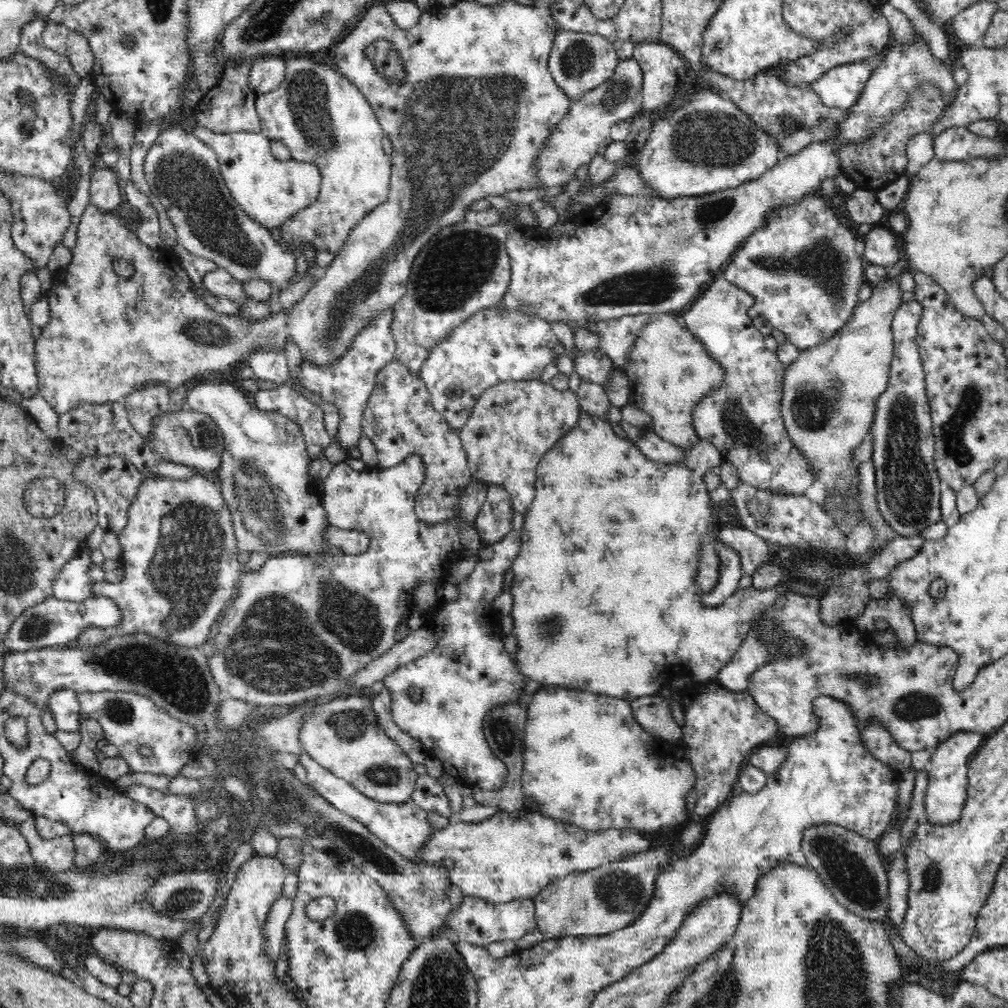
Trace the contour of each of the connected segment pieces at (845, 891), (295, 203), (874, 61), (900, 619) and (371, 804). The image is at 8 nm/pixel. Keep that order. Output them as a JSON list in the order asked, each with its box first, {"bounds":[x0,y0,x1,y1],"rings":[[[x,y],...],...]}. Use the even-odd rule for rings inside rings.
[{"bounds":[801,824,889,922],"rings":[[[822,824],[808,828],[801,839],[801,847],[805,863],[818,871],[820,879],[825,882],[834,898],[857,918],[868,918],[886,922],[889,910],[889,878],[887,866],[880,858],[878,843],[869,838],[862,837],[853,831],[842,829],[834,824]]]},{"bounds":[193,125,321,229],"rings":[[[196,125],[193,136],[214,149],[219,160],[219,169],[227,187],[242,211],[266,229],[281,228],[292,215],[304,210],[314,199],[318,199],[321,187],[319,168],[310,162],[286,161],[274,157],[270,151],[270,140],[261,132],[235,132],[216,134]]]},{"bounds":[808,55,881,109],"rings":[[[876,55],[864,61],[835,66],[822,74],[808,88],[814,91],[826,106],[849,109],[858,100],[867,78],[870,78],[871,72],[881,63],[881,59],[881,55]]]},{"bounds":[854,593,917,649],"rings":[[[887,593],[884,599],[870,599],[864,612],[854,620],[859,631],[876,631],[876,622],[886,620],[894,629],[894,639],[899,642],[897,649],[908,648],[917,642],[916,625],[912,622],[906,603],[894,593]]]},{"bounds":[299,754,433,864],"rings":[[[303,754],[299,757],[299,762],[306,769],[306,776],[310,784],[319,792],[330,804],[334,805],[338,810],[344,812],[348,816],[355,818],[370,830],[374,837],[390,848],[393,848],[398,854],[404,858],[420,864],[420,850],[424,848],[424,844],[430,841],[433,834],[432,826],[428,821],[428,812],[414,804],[414,801],[407,800],[401,803],[384,803],[376,801],[362,791],[354,788],[349,782],[343,778],[338,778],[330,771],[322,769],[310,755]]]}]

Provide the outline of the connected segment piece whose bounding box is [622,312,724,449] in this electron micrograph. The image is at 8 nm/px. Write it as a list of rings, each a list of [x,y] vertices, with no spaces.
[[[672,312],[652,316],[639,330],[622,372],[629,382],[627,404],[633,404],[651,416],[650,430],[680,448],[689,449],[698,443],[692,410],[704,396],[722,385],[724,368],[712,359],[702,341],[678,322]]]

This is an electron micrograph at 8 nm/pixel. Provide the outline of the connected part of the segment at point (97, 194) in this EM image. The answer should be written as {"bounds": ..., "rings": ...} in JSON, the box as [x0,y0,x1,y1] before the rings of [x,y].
{"bounds":[89,165,125,214],"rings":[[[96,165],[91,172],[89,193],[90,202],[102,213],[115,214],[125,204],[124,192],[119,185],[118,176],[111,167]]]}

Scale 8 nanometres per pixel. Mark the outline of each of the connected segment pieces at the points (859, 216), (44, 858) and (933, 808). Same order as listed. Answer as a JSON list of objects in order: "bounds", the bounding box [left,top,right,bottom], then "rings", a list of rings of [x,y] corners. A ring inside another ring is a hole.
[{"bounds":[846,187,884,226],"rings":[[[857,187],[847,198],[846,210],[856,224],[876,226],[884,216],[883,205],[878,202],[875,191]]]},{"bounds":[18,814,74,872],"rings":[[[30,814],[28,820],[20,823],[18,828],[22,837],[30,845],[31,855],[35,865],[52,872],[71,870],[74,862],[74,843],[72,835],[44,839],[35,826],[35,815]]]},{"bounds":[923,732,984,824],"rings":[[[956,732],[950,738],[941,742],[931,757],[931,763],[928,766],[928,784],[926,788],[926,796],[924,796],[924,812],[923,820],[927,820],[930,824],[952,824],[958,822],[961,812],[966,802],[967,784],[969,781],[968,760],[975,752],[979,750],[983,744],[984,736],[980,736],[977,732]]]}]

